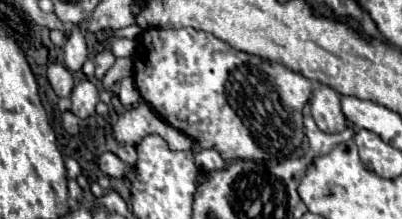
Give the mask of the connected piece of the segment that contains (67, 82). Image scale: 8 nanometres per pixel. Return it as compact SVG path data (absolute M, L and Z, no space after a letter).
M51 63L51 65L47 67L47 79L49 79L53 91L55 91L59 97L69 97L69 95L71 95L75 81L73 81L73 75L67 71L65 65L61 65L61 63Z

